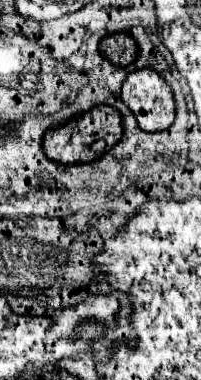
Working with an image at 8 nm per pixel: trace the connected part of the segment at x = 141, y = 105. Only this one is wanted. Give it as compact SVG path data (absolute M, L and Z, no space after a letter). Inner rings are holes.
M138 69L126 75L120 91L142 131L164 131L174 121L174 99L168 83L154 69Z

